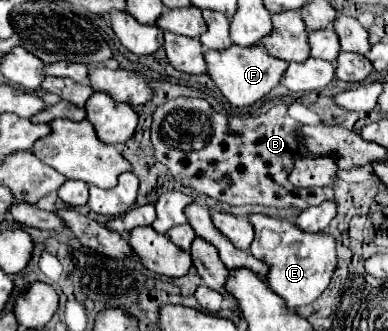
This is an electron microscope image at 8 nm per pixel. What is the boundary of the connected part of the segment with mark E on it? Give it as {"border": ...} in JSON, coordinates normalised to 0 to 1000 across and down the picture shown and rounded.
{"border":[[[644,647],[644,677],[655,683],[655,725],[644,737],[644,767],[691,804],[686,852],[691,864],[737,906],[742,931],[768,931],[809,912],[851,858],[866,810],[866,731],[861,713],[835,701],[794,707],[747,677],[742,665],[696,659],[680,647]]]}

